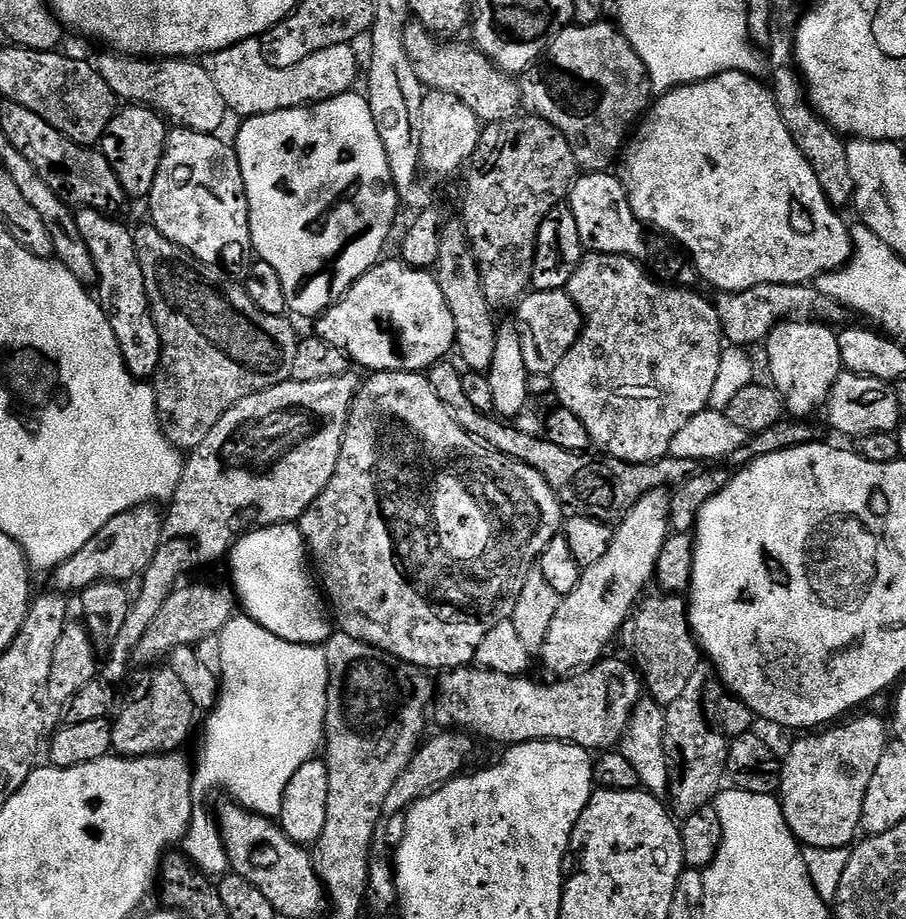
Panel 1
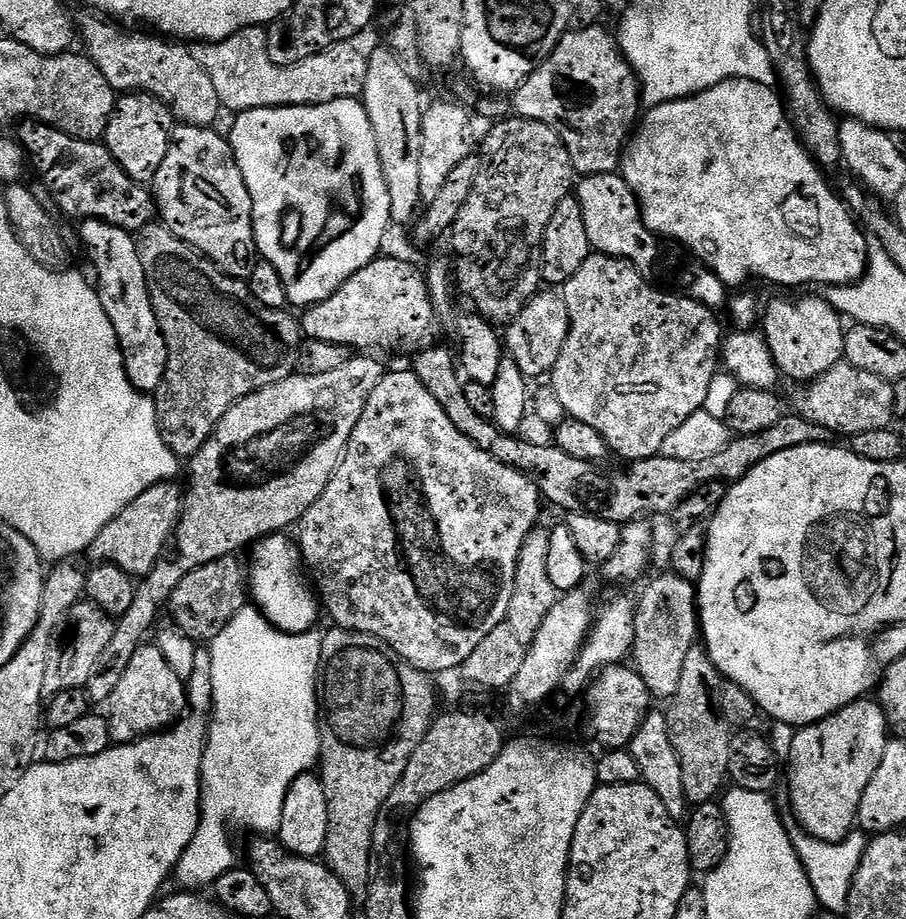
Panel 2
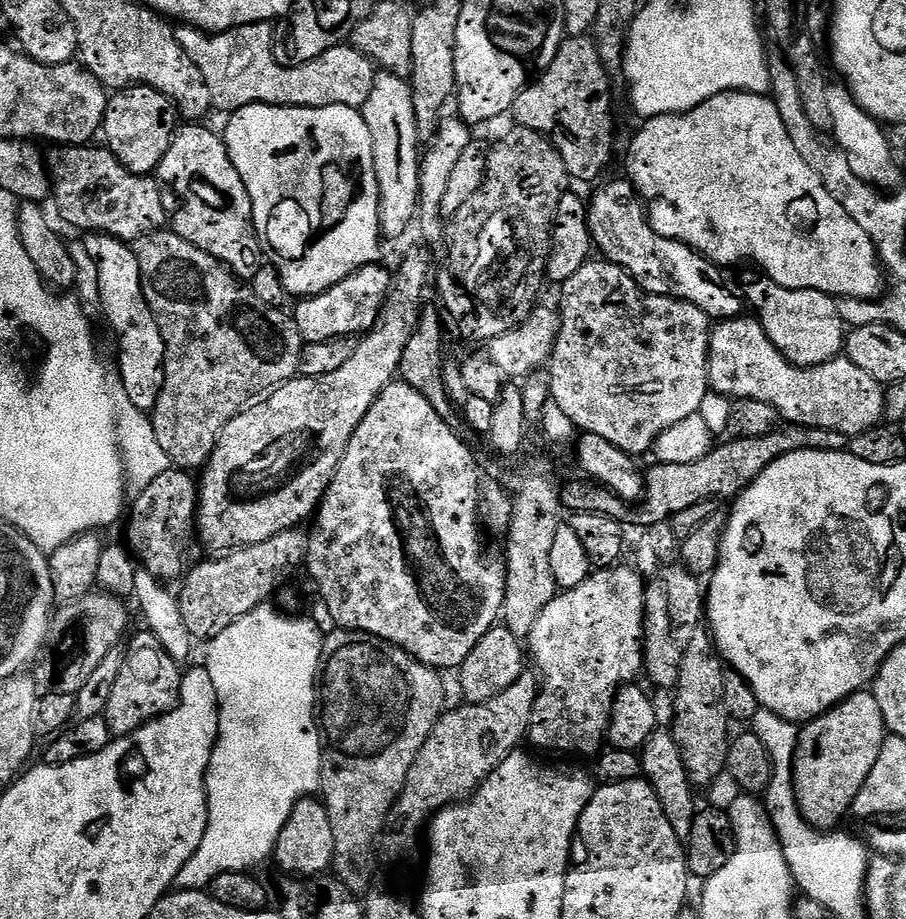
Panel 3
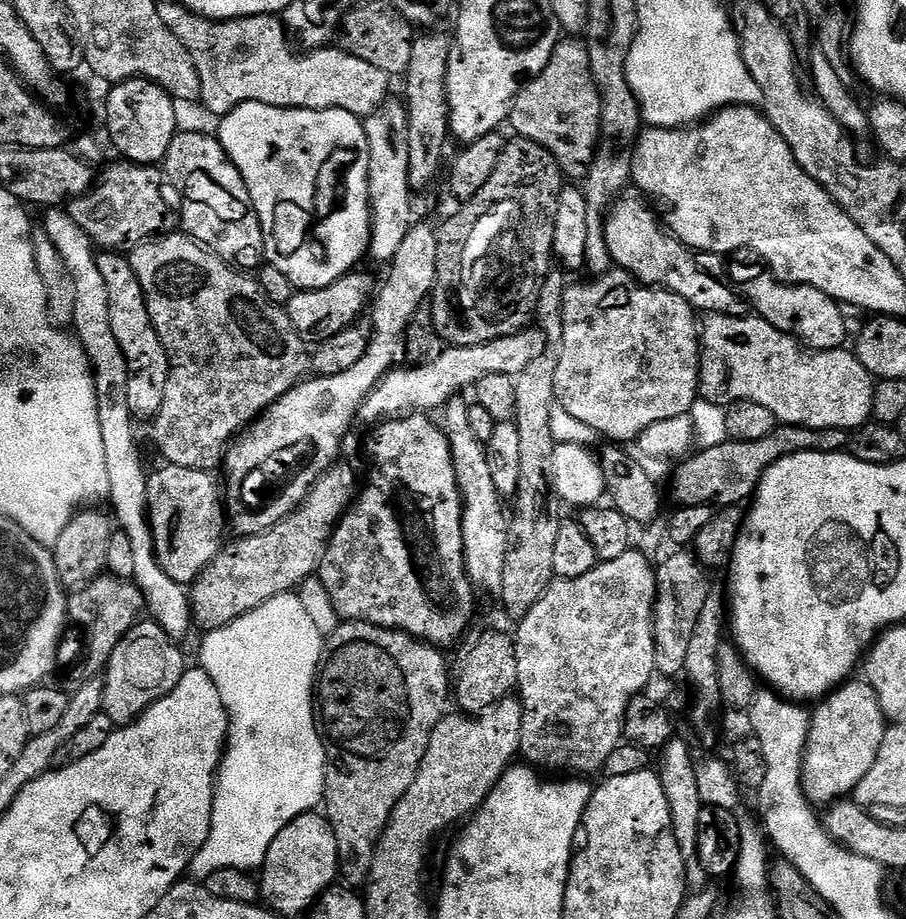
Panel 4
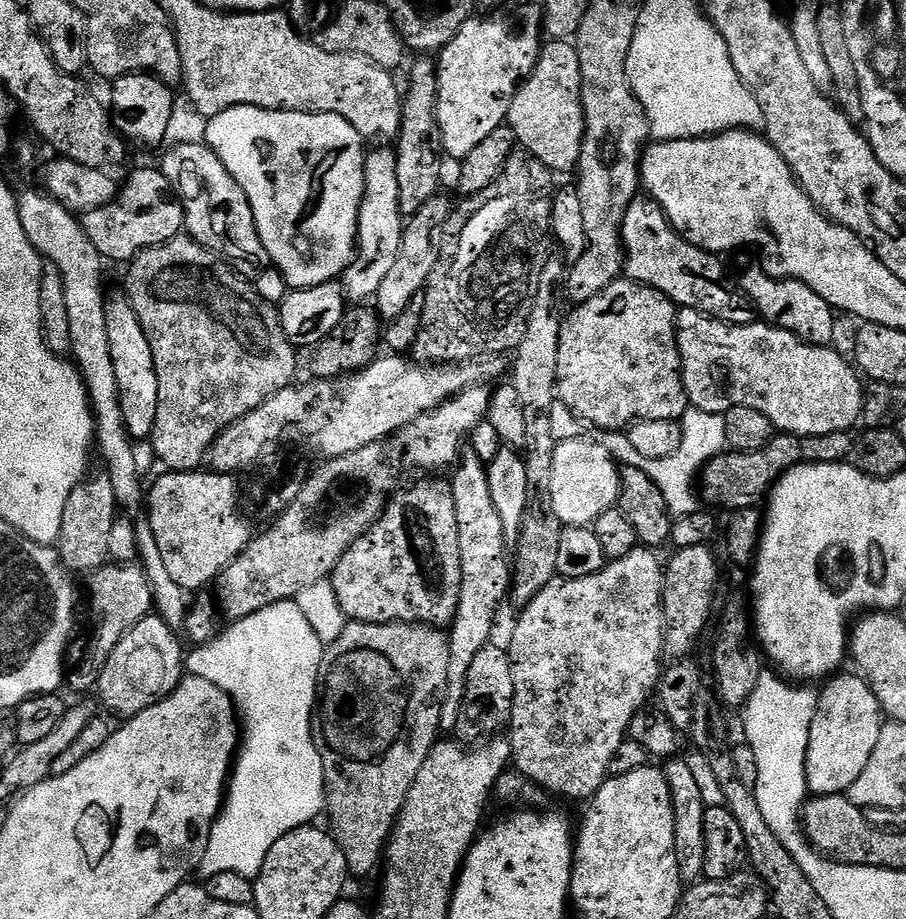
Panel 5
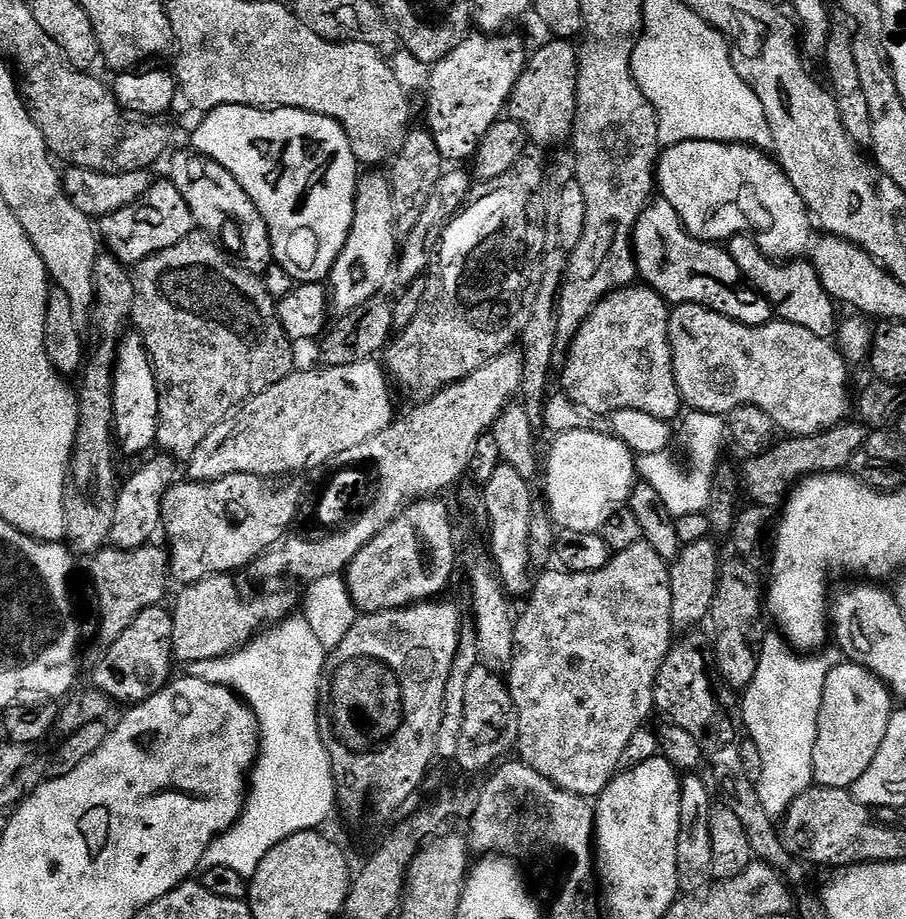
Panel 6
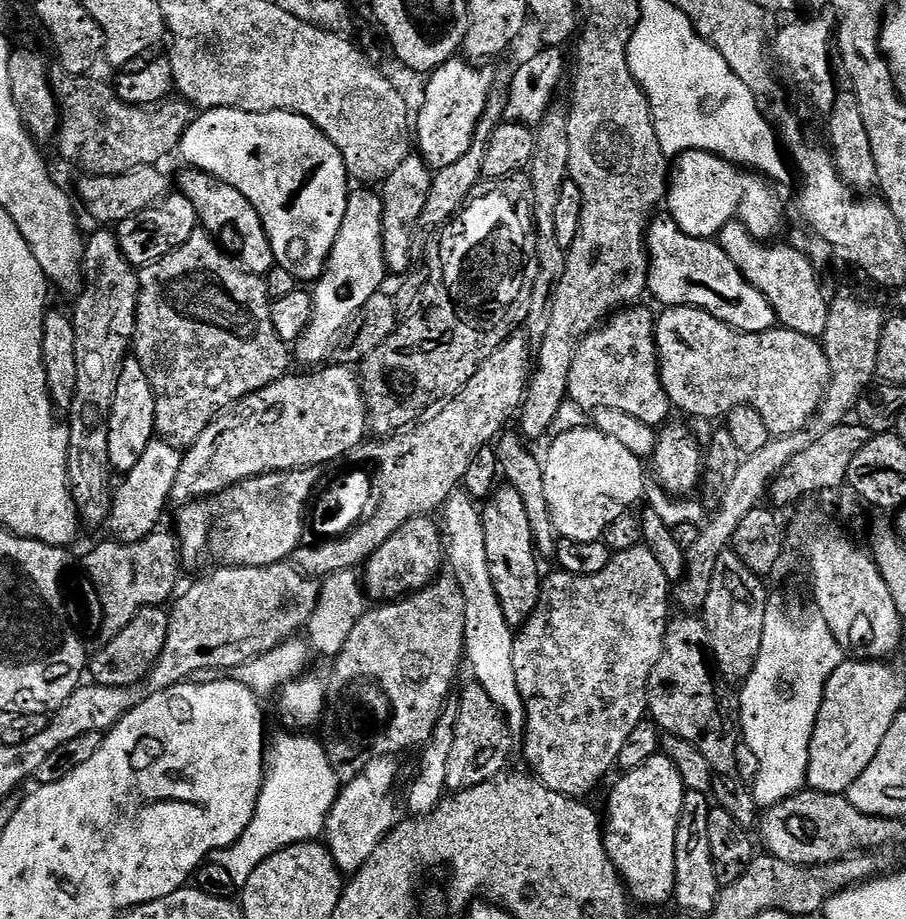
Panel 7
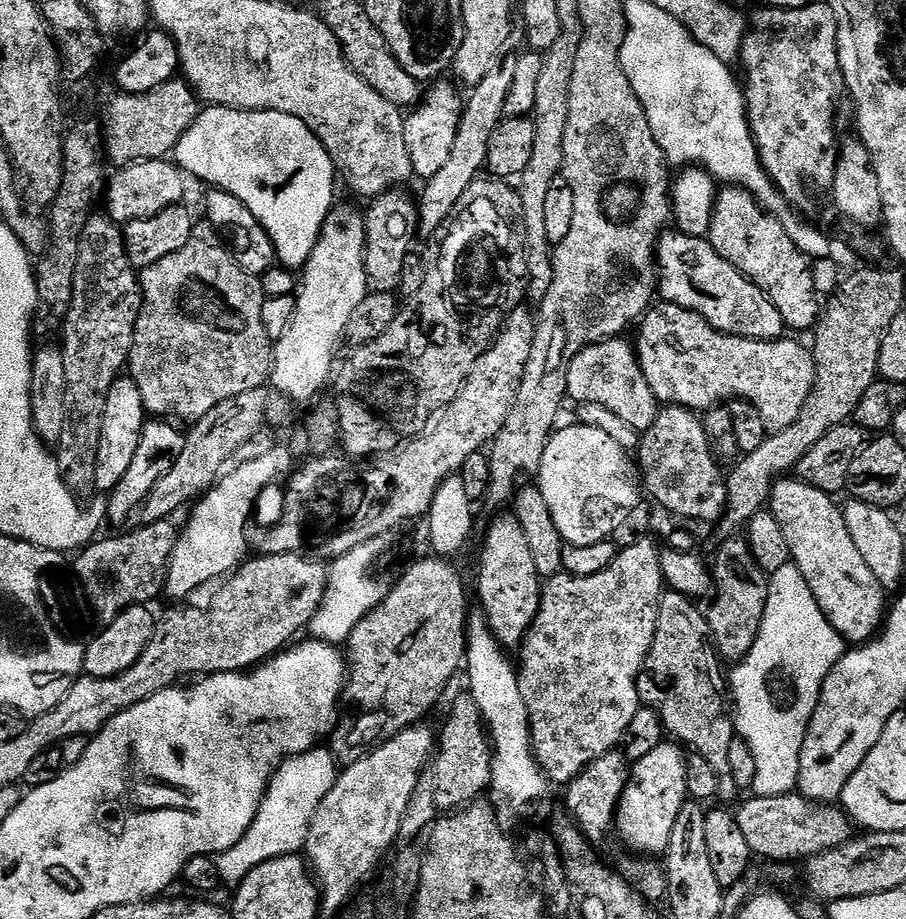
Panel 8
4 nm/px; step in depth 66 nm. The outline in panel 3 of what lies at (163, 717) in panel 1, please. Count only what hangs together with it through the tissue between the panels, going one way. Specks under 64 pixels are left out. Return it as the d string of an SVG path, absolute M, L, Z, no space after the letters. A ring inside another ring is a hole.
M141 630L130 640L127 641L129 652L124 656L122 670L118 670L118 679L114 682L114 690L110 690L110 702L106 702L103 715L108 729L116 738L128 736L135 728L167 713L180 698L181 665L166 654L162 642L147 630Z

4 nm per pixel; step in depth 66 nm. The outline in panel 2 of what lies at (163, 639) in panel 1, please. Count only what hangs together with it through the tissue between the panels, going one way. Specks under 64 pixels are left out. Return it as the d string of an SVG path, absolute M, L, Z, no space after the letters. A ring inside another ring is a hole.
M227 556L210 562L198 570L188 572L168 599L167 607L172 608L171 623L179 631L200 642L211 642L246 606L250 596L250 580L246 568L239 564L236 556Z

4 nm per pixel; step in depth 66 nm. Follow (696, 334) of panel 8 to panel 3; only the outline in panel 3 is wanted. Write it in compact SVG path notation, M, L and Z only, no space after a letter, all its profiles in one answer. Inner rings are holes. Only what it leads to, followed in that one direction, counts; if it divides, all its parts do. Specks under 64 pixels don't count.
M737 318L735 320L720 320L713 327L712 337L708 343L708 382L711 391L719 396L726 396L733 401L757 400L766 402L766 406L774 406L777 417L789 424L805 424L811 428L838 430L849 438L862 434L862 430L877 427L884 420L884 390L885 385L879 384L866 370L858 370L854 362L846 358L830 360L813 368L799 368L792 364L770 342L766 330L755 318Z

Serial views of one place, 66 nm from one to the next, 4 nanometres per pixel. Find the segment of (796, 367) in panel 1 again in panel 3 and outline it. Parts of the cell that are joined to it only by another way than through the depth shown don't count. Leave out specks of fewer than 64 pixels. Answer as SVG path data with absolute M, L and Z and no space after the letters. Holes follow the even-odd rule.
M767 278L752 280L745 288L742 288L742 296L749 309L753 308L755 319L766 330L770 342L778 346L778 350L792 364L797 364L799 368L813 368L819 364L825 364L830 360L835 360L844 352L844 341L846 339L846 325L844 319L838 314L838 306L833 297L827 296L825 292L819 292L813 288L803 288L794 290L786 286L778 286L778 282Z

